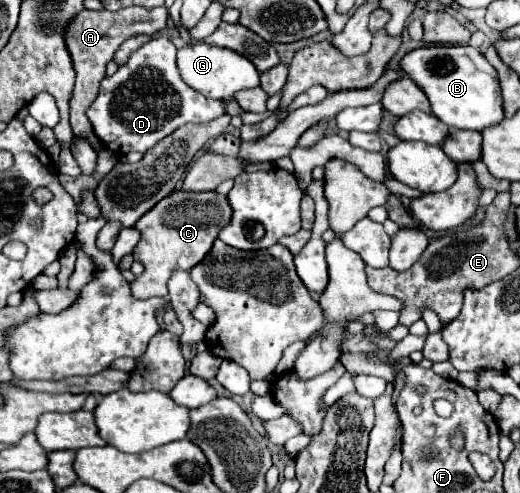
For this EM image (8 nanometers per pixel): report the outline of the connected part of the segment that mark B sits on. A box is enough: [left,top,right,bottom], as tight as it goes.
[400,45,504,131]

